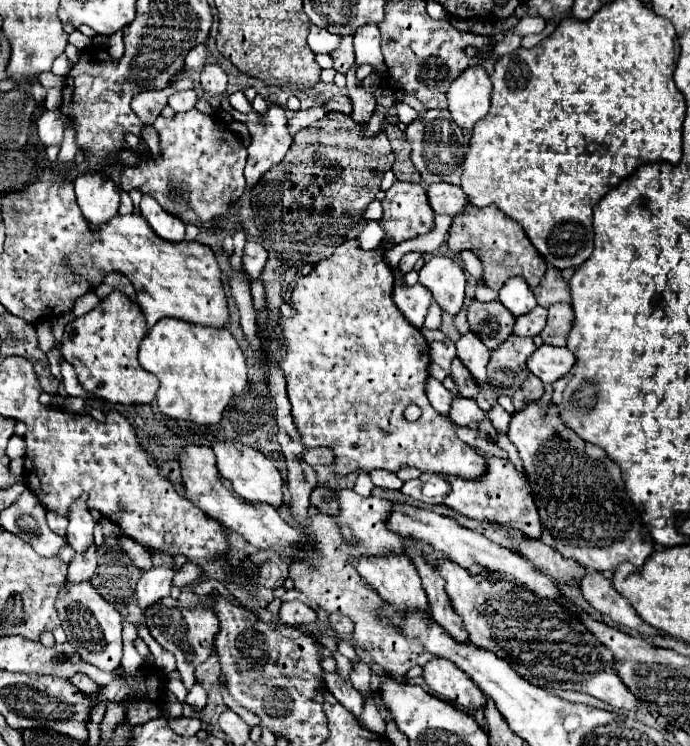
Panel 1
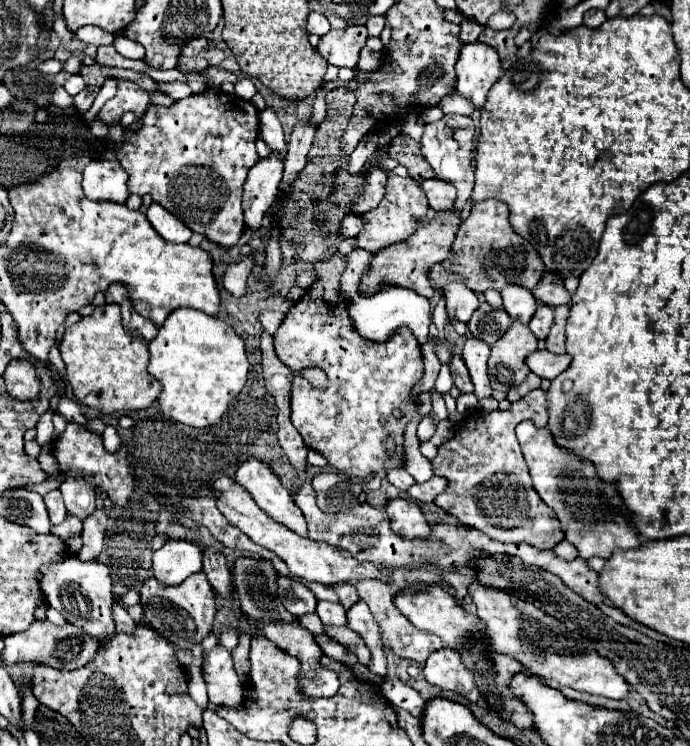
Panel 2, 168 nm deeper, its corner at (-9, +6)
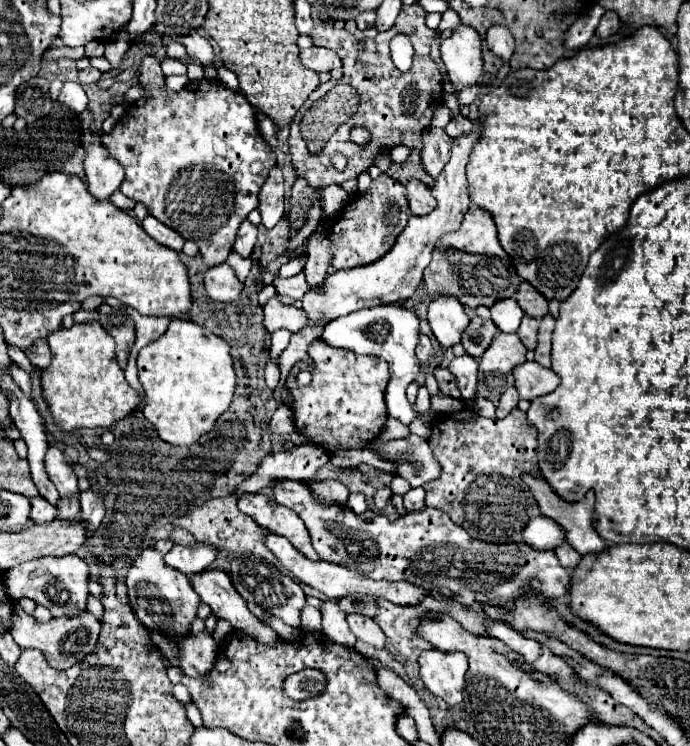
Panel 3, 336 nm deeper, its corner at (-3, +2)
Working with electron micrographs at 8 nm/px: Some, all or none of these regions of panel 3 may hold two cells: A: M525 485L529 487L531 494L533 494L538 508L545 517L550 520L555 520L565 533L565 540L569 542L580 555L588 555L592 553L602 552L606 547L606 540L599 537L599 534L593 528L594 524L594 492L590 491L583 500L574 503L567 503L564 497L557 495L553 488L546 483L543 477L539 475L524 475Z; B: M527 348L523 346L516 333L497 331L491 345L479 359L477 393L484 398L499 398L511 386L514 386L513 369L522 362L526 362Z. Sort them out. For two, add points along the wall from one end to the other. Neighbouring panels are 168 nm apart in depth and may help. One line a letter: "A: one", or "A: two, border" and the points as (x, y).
A: one
B: one

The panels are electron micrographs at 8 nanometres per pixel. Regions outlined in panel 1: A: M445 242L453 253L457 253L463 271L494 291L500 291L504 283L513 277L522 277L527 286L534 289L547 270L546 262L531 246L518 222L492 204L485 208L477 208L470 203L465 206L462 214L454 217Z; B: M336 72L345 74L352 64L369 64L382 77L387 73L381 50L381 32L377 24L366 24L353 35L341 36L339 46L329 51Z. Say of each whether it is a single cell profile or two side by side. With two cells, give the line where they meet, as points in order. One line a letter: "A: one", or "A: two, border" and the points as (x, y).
A: two, border (457, 253), (469, 250), (479, 259), (483, 268), (479, 279)
B: two, border (353, 35), (352, 49), (355, 62)

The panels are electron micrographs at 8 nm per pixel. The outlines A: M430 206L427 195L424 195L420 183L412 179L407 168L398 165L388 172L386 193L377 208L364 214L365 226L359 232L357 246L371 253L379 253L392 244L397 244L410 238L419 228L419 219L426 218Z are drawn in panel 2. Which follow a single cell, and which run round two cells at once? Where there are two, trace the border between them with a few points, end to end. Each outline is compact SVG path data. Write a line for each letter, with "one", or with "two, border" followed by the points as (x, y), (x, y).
A: one

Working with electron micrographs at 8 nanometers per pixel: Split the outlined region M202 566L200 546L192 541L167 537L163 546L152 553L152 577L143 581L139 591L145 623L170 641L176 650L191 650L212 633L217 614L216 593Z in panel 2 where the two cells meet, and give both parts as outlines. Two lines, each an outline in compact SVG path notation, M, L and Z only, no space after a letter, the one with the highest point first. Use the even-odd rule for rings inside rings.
M167 537L163 546L152 553L152 577L163 585L179 586L189 576L202 571L202 566L202 548L192 541Z
M205 571L197 572L186 578L179 586L167 586L153 577L143 581L140 589L140 604L143 608L145 623L170 641L176 650L191 650L202 644L204 638L212 633L217 614L215 595Z

